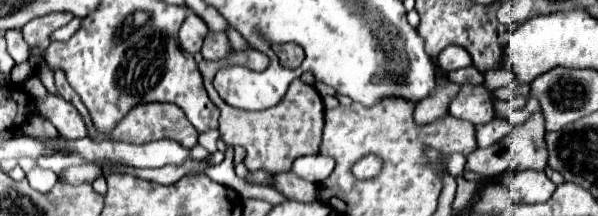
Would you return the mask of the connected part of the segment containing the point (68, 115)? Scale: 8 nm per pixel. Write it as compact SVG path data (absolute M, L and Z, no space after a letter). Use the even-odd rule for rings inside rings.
M48 96L42 102L36 102L34 108L30 108L30 110L32 110L32 114L46 116L60 130L60 136L66 140L76 140L76 138L88 136L88 128L84 124L84 120L80 118L78 110L60 96Z

